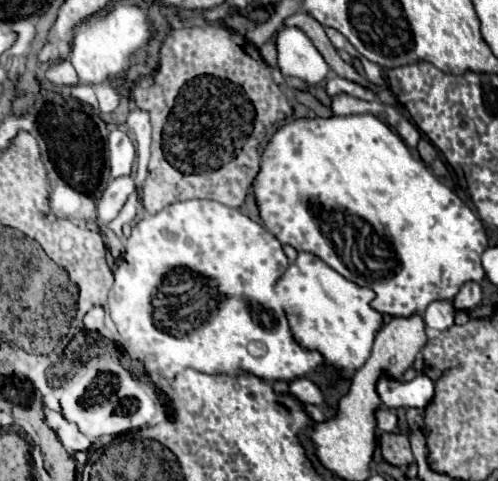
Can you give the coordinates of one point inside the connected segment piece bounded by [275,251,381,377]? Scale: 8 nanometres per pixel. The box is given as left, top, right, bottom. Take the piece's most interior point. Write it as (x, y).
(326, 312)

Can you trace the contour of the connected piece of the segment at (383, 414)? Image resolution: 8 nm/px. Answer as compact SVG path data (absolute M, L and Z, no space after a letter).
M379 407L379 409L375 411L375 421L377 421L379 431L387 431L387 433L393 431L393 433L399 433L395 411L391 411L391 409L387 409L387 407Z

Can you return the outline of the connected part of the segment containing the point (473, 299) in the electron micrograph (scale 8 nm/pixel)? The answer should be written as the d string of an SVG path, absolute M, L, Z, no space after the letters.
M465 283L463 285L463 289L459 291L459 295L453 299L453 307L457 309L457 311L461 311L461 309L475 309L477 305L479 305L479 301L481 301L481 285L479 283Z

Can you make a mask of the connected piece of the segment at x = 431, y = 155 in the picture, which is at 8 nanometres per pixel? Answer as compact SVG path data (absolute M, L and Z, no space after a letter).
M423 137L421 141L419 141L419 145L417 145L417 151L419 151L419 155L421 155L421 159L427 163L427 165L431 165L433 163L433 159L437 157L437 149Z

